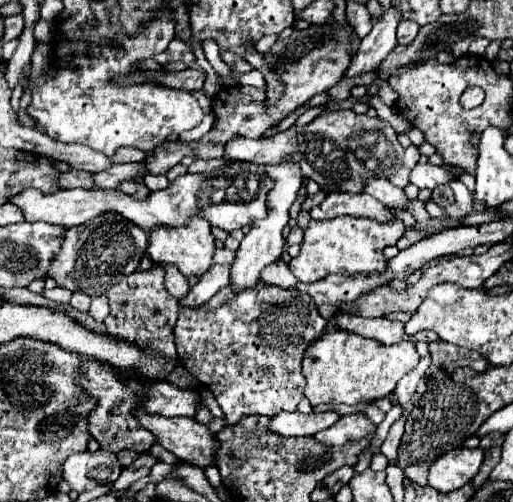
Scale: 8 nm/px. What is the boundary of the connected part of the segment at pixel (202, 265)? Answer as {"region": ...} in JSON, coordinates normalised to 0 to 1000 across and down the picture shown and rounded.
{"region":[[[374,434],[366,450],[351,454],[312,454],[300,458],[288,474],[288,506],[300,522],[331,522],[339,526],[363,554],[390,554],[413,530],[413,510],[421,498],[421,474],[413,470],[413,450],[398,434]]]}

